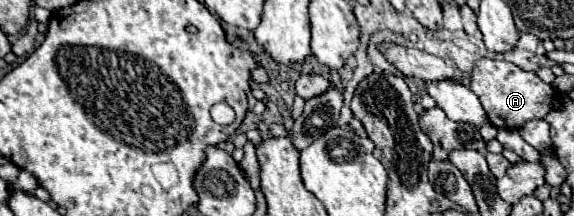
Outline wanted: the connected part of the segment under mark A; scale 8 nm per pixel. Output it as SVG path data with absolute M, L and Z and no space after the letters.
M479 58L469 74L469 88L479 96L489 122L497 128L521 128L529 120L541 120L555 98L553 86L545 84L535 72L525 72L505 60Z

